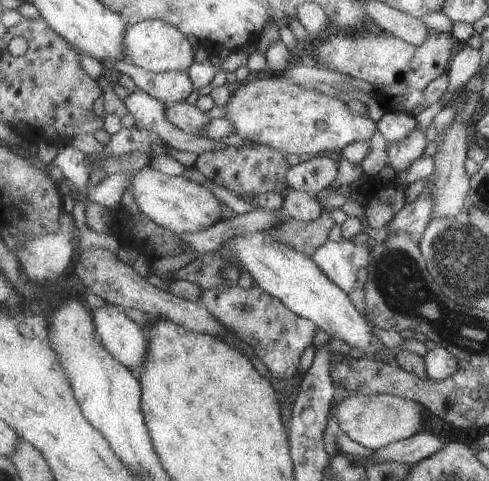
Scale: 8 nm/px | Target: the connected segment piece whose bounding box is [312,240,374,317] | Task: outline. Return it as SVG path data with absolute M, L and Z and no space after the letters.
M328 240L323 244L315 254L313 260L351 297L351 302L363 316L367 317L367 281L369 274L369 265L371 260L371 250L373 250L373 241L367 241L365 244L354 244L350 241Z

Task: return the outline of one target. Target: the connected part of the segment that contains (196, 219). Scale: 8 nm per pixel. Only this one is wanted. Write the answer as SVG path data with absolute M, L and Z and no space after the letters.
M151 166L133 171L131 184L126 190L131 190L139 208L159 226L175 234L196 233L217 224L223 218L225 204L209 190L185 176L169 176Z

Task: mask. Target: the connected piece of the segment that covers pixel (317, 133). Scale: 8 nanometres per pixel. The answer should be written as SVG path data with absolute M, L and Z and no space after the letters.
M278 73L270 78L249 79L234 85L233 98L227 108L227 120L237 128L241 138L257 145L269 145L291 154L319 155L319 152L341 152L343 148L359 142L370 141L377 134L377 122L366 116L357 116L348 103L325 95L324 92L305 90Z

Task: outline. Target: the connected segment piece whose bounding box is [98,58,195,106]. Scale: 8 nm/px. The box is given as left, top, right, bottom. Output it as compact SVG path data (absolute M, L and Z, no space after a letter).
M105 60L98 61L107 69L116 69L119 73L125 73L132 78L138 89L143 89L147 94L151 94L161 100L167 106L173 103L180 103L191 96L195 90L195 85L187 71L169 71L163 73L154 73L139 68L127 60L119 62L109 62Z

